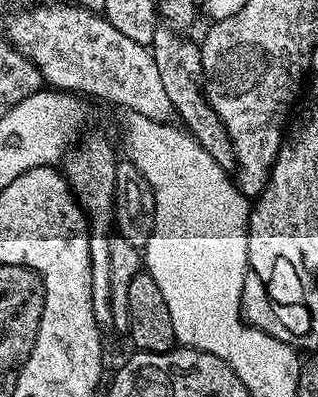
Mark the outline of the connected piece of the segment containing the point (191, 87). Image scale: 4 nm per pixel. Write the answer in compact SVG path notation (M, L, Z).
M158 25L155 29L155 37L151 44L151 50L155 57L155 66L159 69L159 77L163 80L163 89L167 98L171 100L176 118L183 124L184 130L193 136L194 141L215 161L226 169L234 166L233 146L229 141L229 134L215 109L211 109L209 102L205 100L203 80L201 77L201 48L196 42L185 39L182 32L173 30L172 27Z

